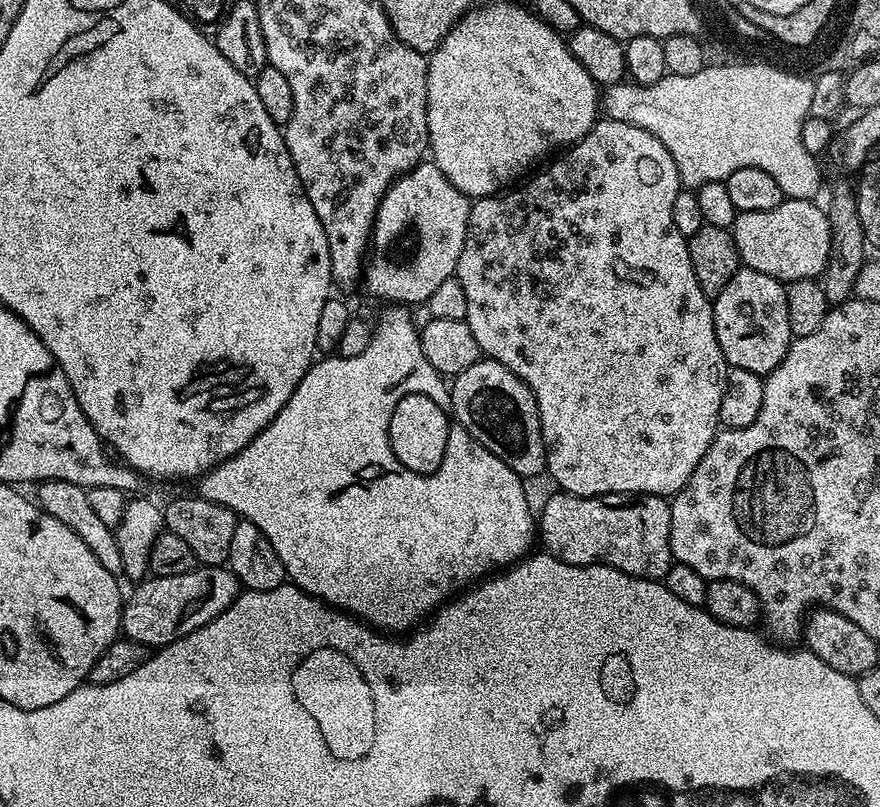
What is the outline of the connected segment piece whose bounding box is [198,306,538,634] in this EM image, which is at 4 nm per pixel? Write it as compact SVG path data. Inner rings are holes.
M388 306L388 307L385 307L385 309L386 309L386 310L385 310L385 312L384 312L384 313L382 313L382 314L381 314L381 316L380 316L380 325L379 325L379 324L378 324L378 323L377 323L377 324L376 324L376 325L375 325L375 328L374 328L374 331L373 331L373 334L372 334L372 337L371 337L371 338L370 338L370 346L366 346L366 350L362 350L362 354L354 354L354 355L353 355L353 356L341 356L341 355L339 355L339 354L332 354L332 355L329 355L329 356L328 356L328 357L327 357L327 358L320 358L320 359L324 359L324 360L320 360L320 359L317 359L317 360L316 360L316 361L315 361L315 363L313 363L313 365L312 365L312 367L311 367L311 368L309 368L309 369L308 369L308 373L306 373L306 375L305 375L305 376L304 376L304 377L303 377L303 378L302 378L302 382L298 382L298 386L297 386L297 387L296 387L296 389L295 389L295 390L294 390L294 394L290 394L290 398L289 398L289 399L288 399L288 401L287 401L287 402L286 402L286 406L282 406L282 410L278 410L278 414L277 414L277 415L276 415L276 416L275 416L275 417L274 417L274 419L273 419L273 420L271 420L271 422L269 422L269 424L268 424L268 425L266 425L266 426L265 426L265 427L264 427L264 428L263 428L263 430L262 430L262 431L260 431L260 433L259 433L259 434L257 434L257 436L256 436L256 437L254 437L254 439L253 439L253 440L252 440L252 441L250 441L250 442L249 442L249 443L248 443L248 445L247 445L247 446L245 446L245 447L244 447L244 448L243 448L243 450L241 450L241 451L240 451L240 452L239 452L239 453L238 453L238 454L234 454L234 455L233 455L233 456L232 456L232 457L230 457L230 459L228 459L228 460L227 460L227 461L226 461L226 462L222 462L222 463L221 463L221 464L220 464L220 465L218 465L218 467L217 467L217 468L211 468L211 469L210 469L210 470L209 470L209 471L208 471L208 472L205 472L205 473L204 473L204 475L203 475L203 476L201 476L201 477L199 477L199 480L198 480L198 484L200 484L200 488L198 488L198 495L199 495L199 496L201 496L201 497L202 497L202 498L206 498L206 499L207 499L207 500L209 500L209 501L210 501L210 502L219 502L219 503L220 503L220 504L221 504L221 505L222 505L222 506L226 506L226 507L227 507L227 508L228 508L228 509L229 509L229 510L230 510L230 511L231 511L231 512L235 512L235 513L236 513L236 515L237 515L237 517L239 517L239 519L241 519L241 520L249 520L249 521L250 521L250 522L254 522L254 526L258 526L258 530L262 530L262 534L266 534L266 538L267 538L267 539L268 539L268 541L269 541L269 542L270 542L270 546L274 546L274 554L278 554L278 558L282 558L282 566L283 566L283 567L284 567L284 575L285 575L285 577L287 577L287 579L288 579L288 580L289 580L289 581L291 581L291 583L293 583L293 584L295 584L295 585L296 585L296 587L297 587L297 588L300 588L300 589L301 589L301 590L303 590L303 591L304 591L304 592L305 592L305 593L306 593L306 594L310 594L310 595L311 595L311 596L315 596L315 597L316 597L316 599L317 599L317 600L322 600L322 601L324 601L324 603L325 603L325 604L331 604L331 605L332 605L332 607L334 607L334 608L339 608L339 609L341 609L341 610L343 610L343 611L345 611L345 612L347 612L347 613L349 613L349 614L351 614L351 615L353 615L353 616L355 616L355 617L357 617L357 618L359 618L359 619L361 619L361 620L363 620L363 621L364 621L364 623L365 623L365 624L367 624L367 625L369 625L369 626L371 626L371 627L372 627L372 628L373 628L373 629L376 629L376 630L383 630L383 631L384 631L384 632L385 632L385 633L388 633L388 634L404 634L404 633L407 633L407 632L408 632L408 631L409 631L409 630L412 630L412 629L415 629L415 628L416 628L416 627L417 627L417 624L418 624L418 621L416 621L416 616L424 616L424 615L425 615L425 616L424 616L424 617L427 617L427 616L428 616L428 615L429 615L429 614L431 614L431 613L433 613L433 612L435 612L435 611L436 611L436 609L437 609L437 608L439 608L439 607L440 607L440 605L441 605L441 604L443 604L443 603L445 603L445 601L447 601L447 600L448 600L448 599L449 599L449 597L451 597L451 596L452 596L452 595L453 595L453 593L455 593L455 592L456 592L456 591L457 591L457 590L464 590L464 589L467 589L467 588L468 588L468 587L469 587L469 585L471 585L471 584L472 584L472 583L473 583L473 582L476 582L476 581L479 581L479 580L480 580L480 579L481 579L481 578L484 578L484 577L487 577L487 576L488 576L488 575L489 575L489 574L492 574L492 573L495 573L495 572L496 572L496 571L497 571L497 570L504 570L504 569L507 569L507 568L508 568L508 567L509 567L509 566L511 566L511 565L513 565L513 564L515 564L515 563L516 563L516 561L517 561L517 560L522 560L522 559L524 559L524 557L525 557L525 556L527 556L527 555L529 555L529 553L531 553L531 552L532 552L532 551L533 551L533 548L534 548L534 545L532 545L532 540L533 540L533 544L534 544L534 541L535 541L535 540L536 540L536 539L537 539L537 536L538 536L538 524L537 524L537 521L536 521L536 520L535 520L535 519L534 519L534 508L533 508L533 512L532 512L532 508L531 508L531 506L530 506L530 505L528 505L528 496L527 496L527 494L526 494L526 493L524 493L524 484L525 484L525 481L524 481L524 480L523 480L523 479L522 479L522 478L521 478L521 477L520 477L520 476L519 476L519 475L518 475L518 474L514 474L514 470L510 470L510 466L506 466L506 462L502 462L502 458L498 458L498 457L497 457L497 456L495 456L495 455L494 455L494 454L490 454L490 450L486 450L486 446L482 446L482 445L481 445L481 444L479 444L479 442L477 442L477 441L476 441L476 439L475 439L475 438L473 438L473 436L472 436L472 435L470 435L470 433L469 433L469 432L468 432L468 431L466 431L466 430L465 430L465 429L464 429L464 427L462 427L462 425L460 425L460 424L458 424L458 423L455 423L455 422L452 422L452 423L449 423L449 424L450 424L450 426L449 426L449 428L448 428L448 433L446 433L446 434L445 434L445 436L444 436L444 432L443 432L443 430L442 430L442 429L440 429L440 428L439 428L439 426L438 426L438 425L436 425L436 419L438 419L438 418L439 418L439 416L440 416L440 415L442 415L442 414L443 414L443 412L446 412L446 410L448 410L448 409L451 409L451 406L452 406L452 393L451 393L451 391L450 391L450 388L449 388L449 385L448 385L448 384L447 384L447 383L446 383L446 380L445 380L445 377L443 377L443 376L441 376L441 375L440 375L440 372L439 372L439 371L438 371L438 370L434 370L434 366L430 366L430 362L426 362L426 354L422 354L422 342L421 342L421 341L420 341L420 333L419 333L419 331L418 331L418 324L415 324L415 322L414 322L414 321L412 321L412 320L411 320L411 318L410 318L410 317L408 317L408 312L409 312L409 309L408 309L408 308L407 308L407 307L404 307L404 306ZM399 412L401 412L401 414L402 414L402 415L404 415L404 416L413 416L413 418L414 418L414 419L416 419L416 420L421 420L421 424L416 424L416 425L414 425L414 426L413 426L413 428L412 428L412 429L410 429L410 430L409 430L409 432L407 432L407 430L406 430L406 429L404 429L404 428L400 428L400 420L399 420L399 418L398 418L398 417L396 417L396 415L398 415L398 414L399 414ZM407 436L408 436L408 440L409 440L409 442L410 442L410 443L412 443L412 444L424 444L424 443L428 443L428 444L432 444L432 443L434 443L434 442L435 442L435 440L440 440L440 439L442 439L442 438L443 438L443 436L444 436L444 449L442 449L442 450L441 450L441 452L440 452L440 461L438 461L438 462L437 462L437 464L436 464L436 469L434 469L434 470L433 470L433 472L428 472L428 473L424 473L424 472L416 472L416 468L415 468L415 466L414 466L414 465L412 465L412 464L407 464L407 462L406 462L406 461L404 461L404 460L400 460L400 456L399 456L399 454L398 454L398 453L396 453L396 452L395 452L395 450L394 450L394 449L392 449L392 448L396 448L396 447L398 447L398 446L399 446L399 444L400 444L400 443L402 443L402 442L403 442L403 440L404 440L404 439L406 439L406 438L407 438Z

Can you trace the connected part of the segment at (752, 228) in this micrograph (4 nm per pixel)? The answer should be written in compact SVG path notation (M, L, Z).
M785 198L774 210L737 212L730 231L741 265L762 270L762 274L770 274L770 278L781 282L817 279L832 249L832 231L827 211L816 203L815 199Z

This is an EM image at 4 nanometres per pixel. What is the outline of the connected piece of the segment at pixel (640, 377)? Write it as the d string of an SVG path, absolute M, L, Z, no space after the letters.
M607 118L597 119L595 126L577 144L571 145L567 151L560 155L564 154L565 156L558 157L545 172L538 173L529 184L521 183L516 186L521 186L521 188L513 187L503 194L481 196L469 207L466 242L462 246L462 258L458 258L455 277L462 282L462 290L466 293L466 320L470 326L470 334L474 334L481 353L487 359L502 362L502 366L506 366L506 370L513 372L534 394L538 414L540 415L540 425L542 426L546 472L547 475L550 474L556 479L555 487L559 491L569 492L575 496L605 496L606 494L622 492L625 494L671 498L686 486L690 474L694 474L698 462L702 462L702 454L706 454L710 442L721 427L720 407L722 406L722 394L724 393L724 379L727 378L729 369L728 363L724 361L722 346L718 346L718 338L714 330L712 300L704 293L702 286L698 286L698 278L694 278L694 266L690 262L688 241L682 234L678 234L678 226L674 226L674 198L682 191L680 175L674 166L674 158L670 158L666 146L662 146L662 142L658 142L658 138L654 138L654 134L650 134L638 126L630 126L630 122L614 122Z

